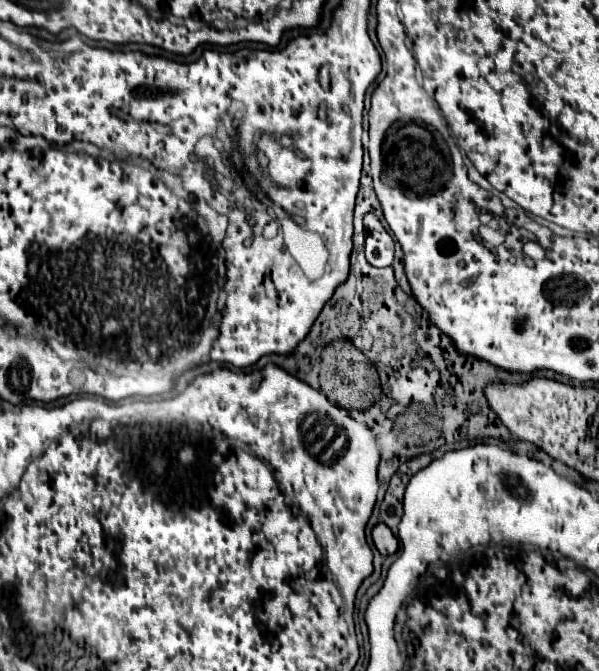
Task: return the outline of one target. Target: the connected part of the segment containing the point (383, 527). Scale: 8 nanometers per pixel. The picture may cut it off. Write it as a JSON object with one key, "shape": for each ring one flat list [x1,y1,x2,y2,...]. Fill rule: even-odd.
{"shape":[[377,522,377,524,375,524,371,536,373,536,375,548,377,548,383,556,393,554,393,552,397,550,397,546,399,546,395,534,393,534,393,532,387,528,387,524,383,524,383,522]]}

